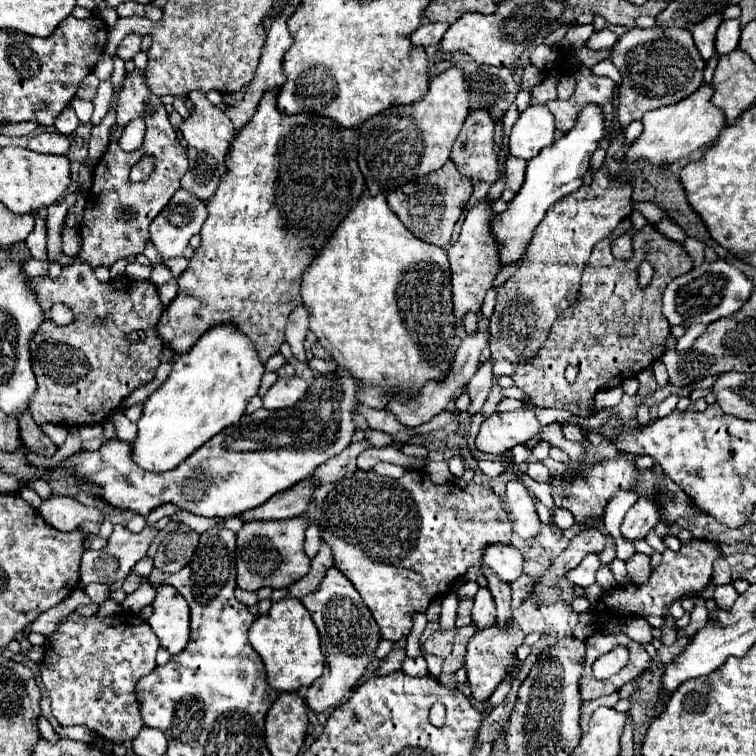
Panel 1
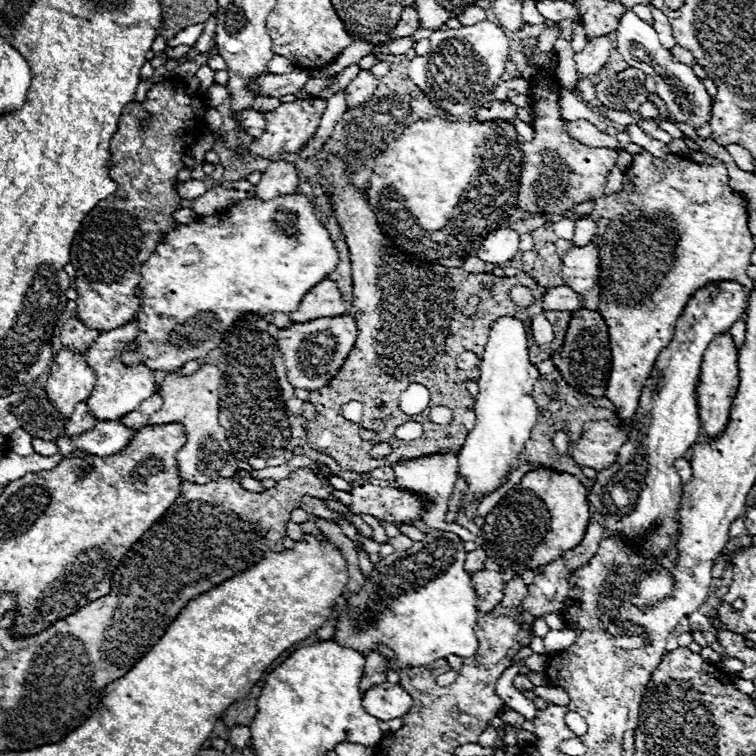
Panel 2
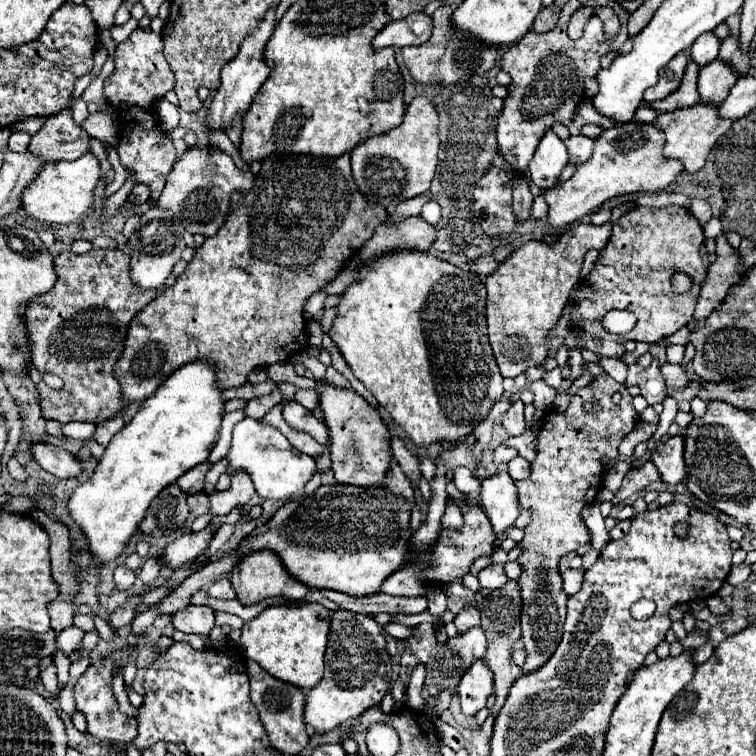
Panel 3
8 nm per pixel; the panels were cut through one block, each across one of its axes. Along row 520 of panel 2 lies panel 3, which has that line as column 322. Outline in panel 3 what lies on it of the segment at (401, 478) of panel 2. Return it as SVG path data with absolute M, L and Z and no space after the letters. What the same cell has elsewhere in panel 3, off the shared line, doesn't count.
M296 400L282 404L282 416L294 430L308 432L320 444L328 443L328 428L320 420L316 420L314 414L308 412L304 406L300 406Z

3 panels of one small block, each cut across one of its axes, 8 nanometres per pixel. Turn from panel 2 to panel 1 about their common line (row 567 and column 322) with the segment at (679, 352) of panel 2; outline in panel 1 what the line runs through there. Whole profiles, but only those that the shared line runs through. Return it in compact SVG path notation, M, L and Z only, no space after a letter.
M282 598L274 602L268 614L262 614L254 620L248 630L248 640L252 648L258 650L264 666L268 684L278 692L296 692L308 688L324 672L324 656L320 650L320 636L312 616L298 598Z

